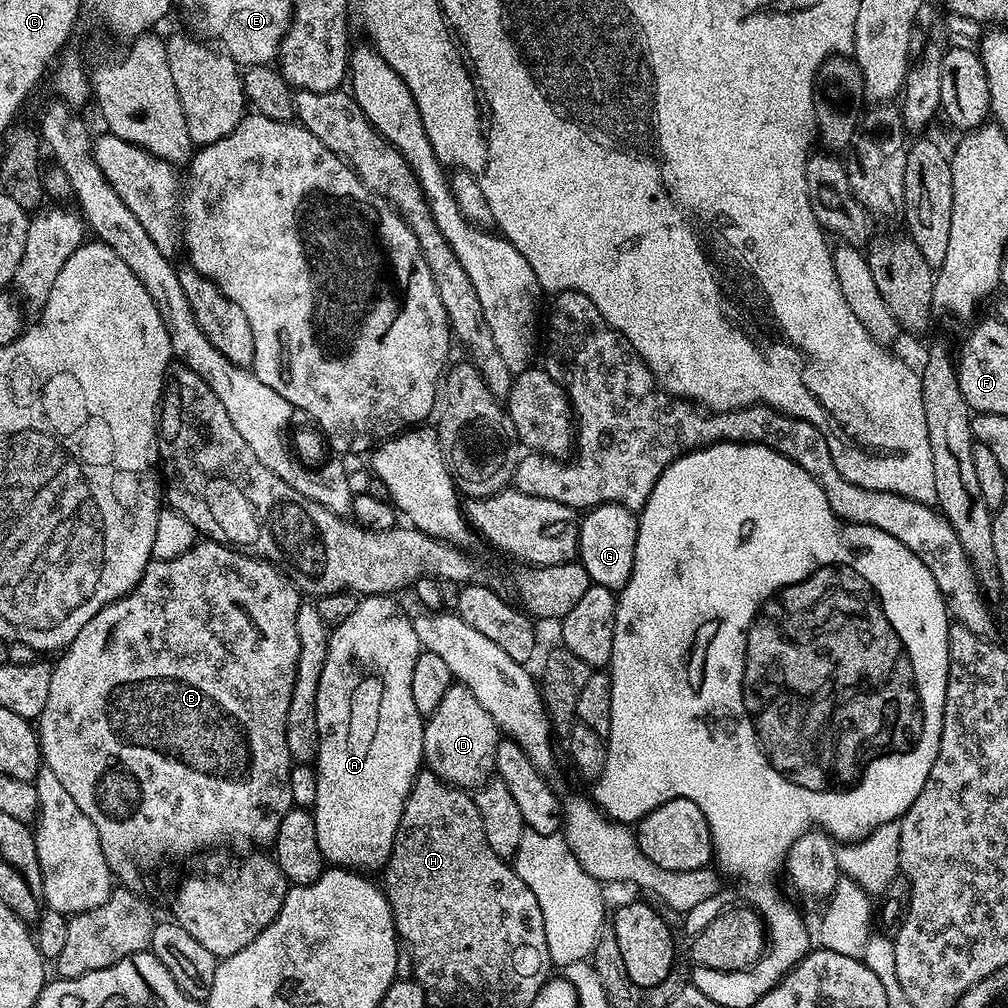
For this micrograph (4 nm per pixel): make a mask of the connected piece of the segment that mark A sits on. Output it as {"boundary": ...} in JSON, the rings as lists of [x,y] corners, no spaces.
{"boundary":[[[381,594],[379,596],[366,596],[363,597],[357,606],[356,612],[352,612],[343,617],[339,626],[331,629],[330,643],[328,645],[328,653],[326,654],[326,666],[322,666],[322,678],[318,682],[318,696],[316,698],[316,729],[318,730],[318,738],[320,741],[316,743],[316,759],[314,761],[314,767],[316,769],[316,777],[318,778],[318,794],[316,795],[316,803],[314,805],[314,815],[316,818],[316,838],[318,840],[318,850],[324,855],[325,861],[329,865],[339,866],[347,868],[349,870],[363,870],[365,873],[372,874],[372,871],[383,869],[384,865],[388,863],[390,858],[390,850],[392,849],[392,843],[396,837],[396,831],[398,830],[398,822],[402,818],[402,810],[404,809],[404,803],[406,798],[410,794],[412,789],[412,783],[415,782],[416,776],[422,771],[422,761],[424,759],[424,725],[426,723],[425,717],[421,716],[418,706],[414,706],[414,694],[410,691],[410,681],[414,678],[414,662],[418,662],[422,647],[418,640],[417,634],[415,634],[414,626],[412,625],[409,613],[404,613],[398,605],[395,604],[395,599],[389,598],[387,595]]]}

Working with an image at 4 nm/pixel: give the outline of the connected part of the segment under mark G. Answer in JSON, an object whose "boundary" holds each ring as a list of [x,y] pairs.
{"boundary":[[[597,504],[585,511],[579,521],[578,563],[584,567],[593,584],[619,590],[626,586],[634,570],[634,548],[638,542],[637,513],[620,504]]]}

